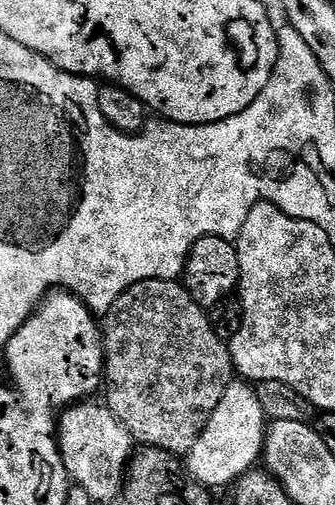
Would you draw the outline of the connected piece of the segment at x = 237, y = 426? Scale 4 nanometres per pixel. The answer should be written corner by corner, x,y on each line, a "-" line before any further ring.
233,381
227,392
223,392
223,400
219,400
219,408
215,408
207,428
203,428
195,448
188,452
187,470
193,473
192,481
202,482
210,488
232,487
237,479
258,465
265,448
266,429
267,419
256,389
248,381

